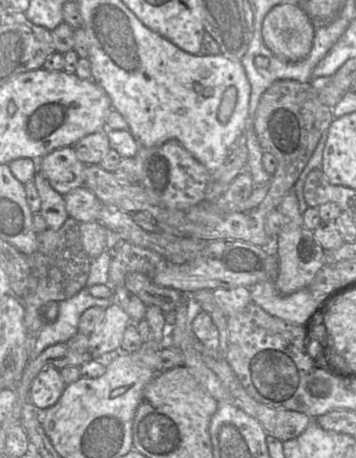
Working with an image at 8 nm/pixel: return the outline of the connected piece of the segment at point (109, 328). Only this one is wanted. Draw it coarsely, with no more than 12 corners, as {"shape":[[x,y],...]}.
{"shape":[[113,302],[89,335],[93,358],[121,352],[129,315]]}

